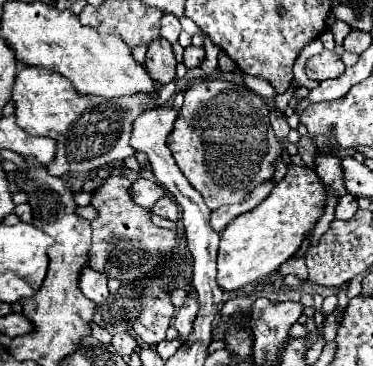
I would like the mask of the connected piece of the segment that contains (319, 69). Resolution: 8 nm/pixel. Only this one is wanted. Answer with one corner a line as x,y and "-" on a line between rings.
323,51
315,57
311,57
305,65
305,73
313,81
325,81
325,79
335,79
345,71
343,61
339,59
337,53
333,51

